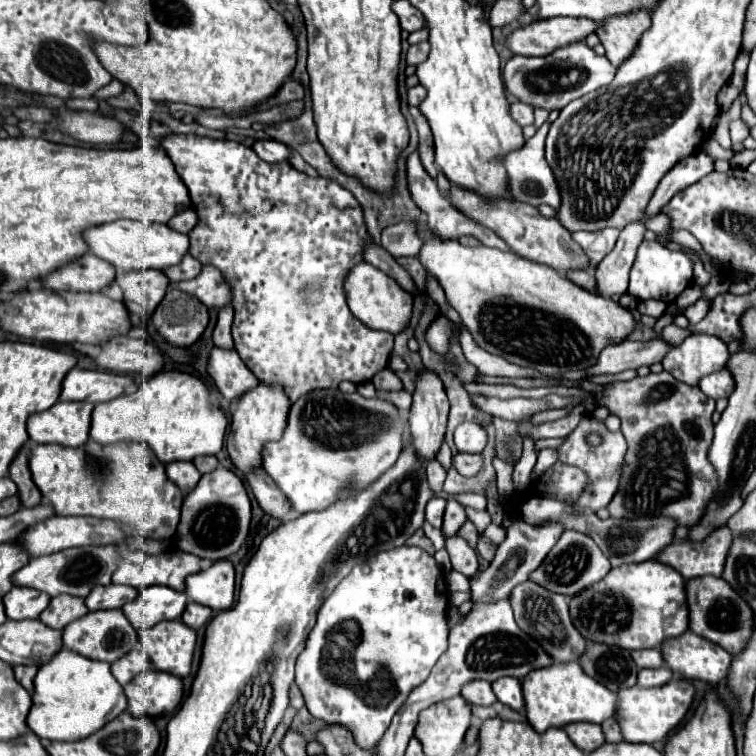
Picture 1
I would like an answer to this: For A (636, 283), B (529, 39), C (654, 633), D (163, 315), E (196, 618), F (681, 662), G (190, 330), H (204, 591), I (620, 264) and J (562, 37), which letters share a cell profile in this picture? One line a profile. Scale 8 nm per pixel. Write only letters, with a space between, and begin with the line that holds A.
A
B J
C
D G
E
F
H
I

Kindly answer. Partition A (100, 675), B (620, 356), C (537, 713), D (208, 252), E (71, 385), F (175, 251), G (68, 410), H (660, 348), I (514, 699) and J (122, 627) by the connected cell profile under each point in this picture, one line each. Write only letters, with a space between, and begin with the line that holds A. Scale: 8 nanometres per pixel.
A
B H
C
D
E
F
G
I
J

